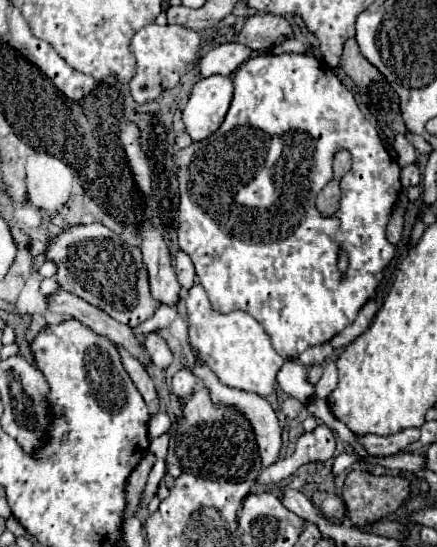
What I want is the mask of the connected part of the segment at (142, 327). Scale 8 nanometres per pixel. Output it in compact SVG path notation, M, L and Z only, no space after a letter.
M162 303L162 305L158 305L156 313L154 313L150 319L146 319L144 323L140 323L136 329L132 329L132 333L134 333L136 337L140 337L140 335L150 333L150 331L168 329L168 327L170 327L170 323L172 323L176 317L178 317L178 309Z

